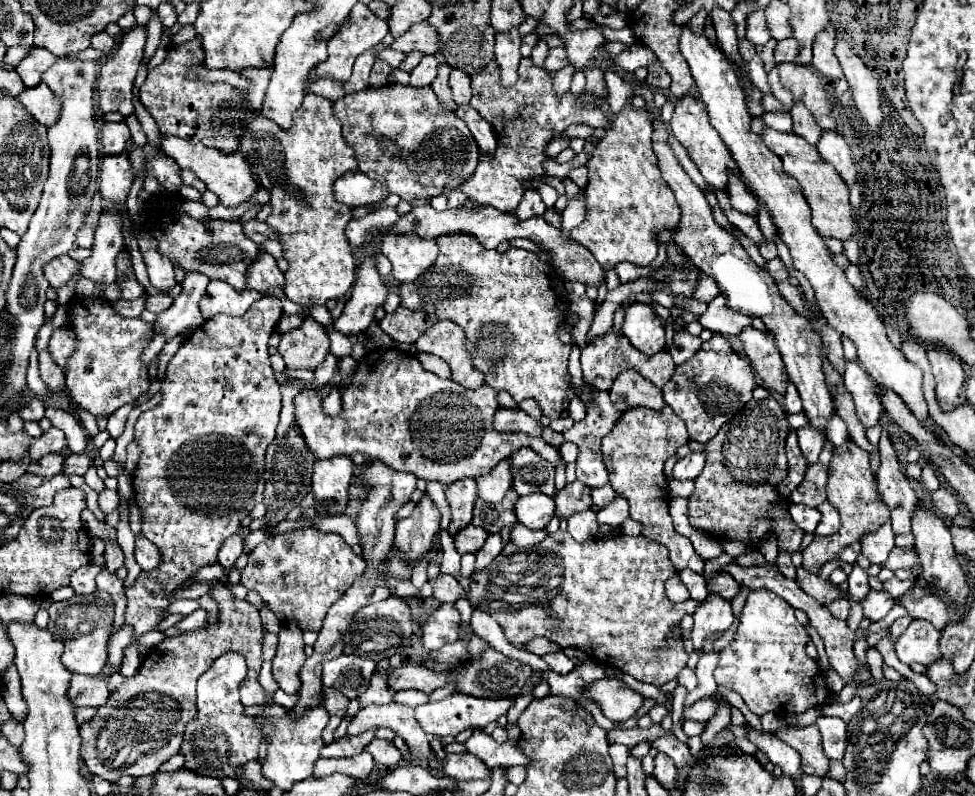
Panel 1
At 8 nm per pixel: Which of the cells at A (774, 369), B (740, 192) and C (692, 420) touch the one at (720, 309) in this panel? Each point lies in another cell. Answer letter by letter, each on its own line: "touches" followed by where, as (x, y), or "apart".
A: touches (744, 329)
B: apart
C: touches (721, 334)

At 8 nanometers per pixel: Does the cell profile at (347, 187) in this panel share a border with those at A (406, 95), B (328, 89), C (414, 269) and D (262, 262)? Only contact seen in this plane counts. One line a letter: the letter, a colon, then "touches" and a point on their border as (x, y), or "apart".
A: touches (375, 180)
B: apart
C: apart
D: apart

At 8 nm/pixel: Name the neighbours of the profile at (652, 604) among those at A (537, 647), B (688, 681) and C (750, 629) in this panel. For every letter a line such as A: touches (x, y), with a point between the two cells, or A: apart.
A: touches (554, 641)
B: touches (679, 671)
C: apart

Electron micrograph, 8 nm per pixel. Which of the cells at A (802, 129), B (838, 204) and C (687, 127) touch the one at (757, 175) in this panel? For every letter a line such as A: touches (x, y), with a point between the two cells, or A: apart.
A: apart
B: touches (797, 184)
C: touches (719, 136)

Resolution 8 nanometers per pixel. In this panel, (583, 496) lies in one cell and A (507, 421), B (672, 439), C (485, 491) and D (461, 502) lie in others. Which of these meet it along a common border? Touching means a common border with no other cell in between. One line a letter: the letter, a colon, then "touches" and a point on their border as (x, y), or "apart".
A: apart
B: apart
C: apart
D: apart

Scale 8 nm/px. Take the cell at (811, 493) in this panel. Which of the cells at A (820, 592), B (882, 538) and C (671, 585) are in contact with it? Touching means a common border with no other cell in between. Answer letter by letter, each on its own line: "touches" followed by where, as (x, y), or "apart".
A: apart
B: apart
C: apart

